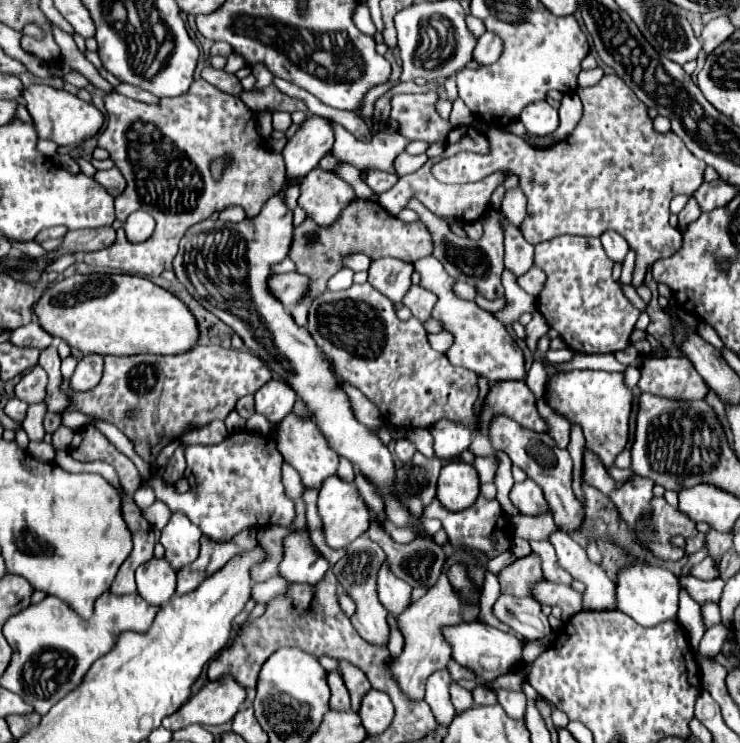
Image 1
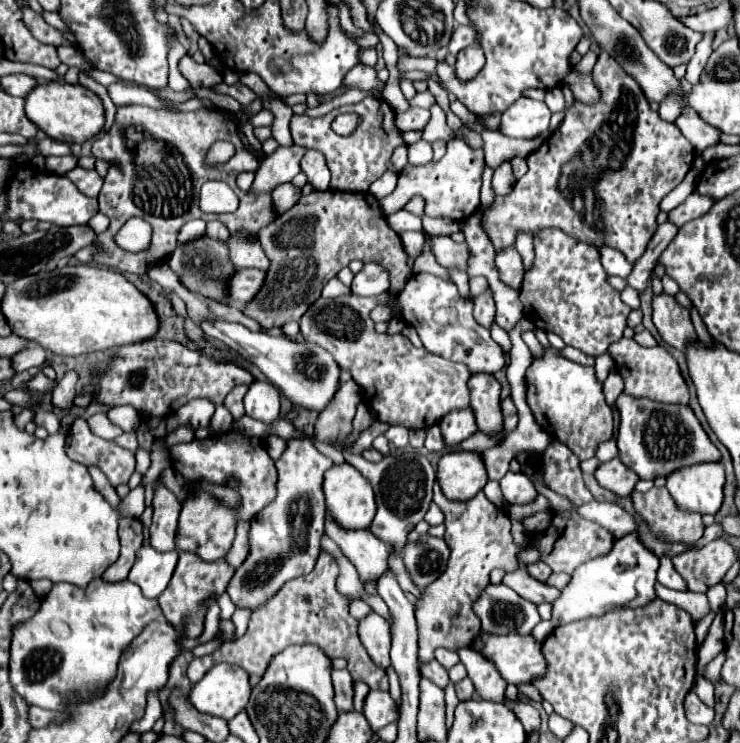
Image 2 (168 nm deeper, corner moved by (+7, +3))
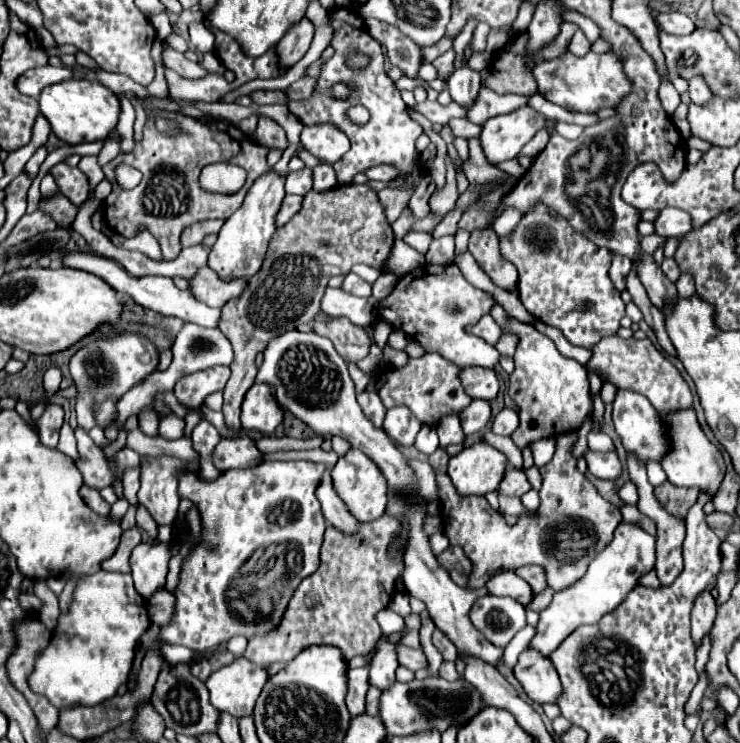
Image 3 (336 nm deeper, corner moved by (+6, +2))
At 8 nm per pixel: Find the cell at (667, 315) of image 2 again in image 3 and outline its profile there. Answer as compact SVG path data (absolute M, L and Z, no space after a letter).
M643 255L641 263L637 267L637 273L641 277L641 283L647 289L647 295L651 299L651 303L659 309L663 309L663 305L673 307L673 303L677 303L677 289L675 283L671 283L663 271L655 265L653 257Z

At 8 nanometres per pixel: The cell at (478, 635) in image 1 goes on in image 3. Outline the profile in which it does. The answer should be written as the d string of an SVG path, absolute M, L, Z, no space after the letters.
M527 647L519 655L513 675L521 683L523 691L537 703L555 703L561 693L561 681L553 663L537 649Z

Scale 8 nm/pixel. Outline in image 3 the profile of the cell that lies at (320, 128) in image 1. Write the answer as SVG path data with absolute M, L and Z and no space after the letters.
M275 169L263 173L247 191L243 207L231 215L225 225L219 231L219 237L211 249L209 255L209 265L213 271L217 271L223 279L233 279L233 277L251 277L261 269L267 243L275 231L275 213L285 197L283 191L285 177L277 173Z

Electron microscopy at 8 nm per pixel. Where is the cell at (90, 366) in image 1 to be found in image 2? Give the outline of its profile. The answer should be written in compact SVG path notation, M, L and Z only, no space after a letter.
M66 372L64 378L56 384L54 392L52 392L52 404L60 410L68 410L74 402L74 394L76 394L76 382L78 376L76 372Z

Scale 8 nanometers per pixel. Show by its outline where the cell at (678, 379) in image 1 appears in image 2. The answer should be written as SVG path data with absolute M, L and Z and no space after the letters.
M622 338L608 346L608 354L612 356L618 374L624 378L626 394L632 394L634 398L650 398L668 404L688 404L688 386L680 374L678 362L666 348L662 346L644 348L636 340Z

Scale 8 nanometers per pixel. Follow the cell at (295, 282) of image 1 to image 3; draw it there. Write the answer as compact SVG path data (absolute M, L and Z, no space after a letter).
M203 267L191 283L191 293L209 307L223 307L229 299L235 299L245 291L247 279L221 279L213 269Z

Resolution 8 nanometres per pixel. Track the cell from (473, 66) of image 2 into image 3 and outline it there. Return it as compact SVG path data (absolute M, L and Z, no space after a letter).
M469 65L457 67L447 81L447 89L453 101L457 101L459 105L471 105L479 95L479 85L481 85L481 73L471 69Z

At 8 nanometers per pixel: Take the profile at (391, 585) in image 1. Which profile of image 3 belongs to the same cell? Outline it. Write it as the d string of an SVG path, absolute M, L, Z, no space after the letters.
M325 471L323 479L321 479L321 485L317 487L317 499L321 501L323 515L325 515L329 525L333 525L335 529L339 529L345 535L355 535L357 533L359 521L349 513L345 503L333 491L333 485L331 485L331 479L329 479L329 471Z

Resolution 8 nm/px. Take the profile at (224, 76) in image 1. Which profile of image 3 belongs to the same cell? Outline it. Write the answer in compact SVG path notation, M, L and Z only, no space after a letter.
M167 49L167 51L163 53L163 61L165 61L165 65L167 65L169 69L177 71L177 73L179 73L181 77L185 77L185 79L201 79L201 77L207 75L207 71L205 71L199 63L189 61L185 55L177 53L175 49Z

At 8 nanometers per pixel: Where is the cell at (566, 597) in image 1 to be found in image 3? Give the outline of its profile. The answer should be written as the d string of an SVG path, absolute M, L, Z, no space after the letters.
M505 571L489 579L487 589L491 595L509 595L523 605L529 605L533 601L533 589L529 587L527 581L517 577L513 571Z

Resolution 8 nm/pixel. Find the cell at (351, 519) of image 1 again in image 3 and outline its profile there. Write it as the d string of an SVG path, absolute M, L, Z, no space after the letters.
M351 449L347 455L339 457L337 465L331 469L331 479L333 479L333 489L337 491L337 495L341 495L341 501L349 507L351 515L357 521L369 523L385 513L385 505L387 505L385 477L381 475L381 471L377 471L377 465L361 451Z

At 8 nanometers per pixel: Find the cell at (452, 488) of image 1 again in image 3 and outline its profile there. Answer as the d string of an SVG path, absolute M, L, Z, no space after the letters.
M475 443L449 459L447 475L459 495L487 495L503 479L507 457L487 443Z

